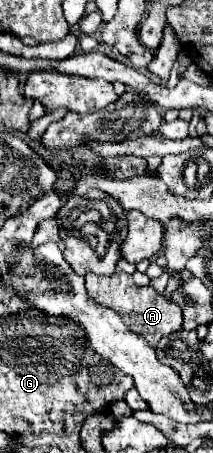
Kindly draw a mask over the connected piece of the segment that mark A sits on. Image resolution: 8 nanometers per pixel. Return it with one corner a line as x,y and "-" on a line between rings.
92,271
86,273
86,291
88,295
100,303
102,307
110,307
116,313
120,313
122,319
126,319
128,329
132,333
144,337
152,347
172,331
178,331
182,327
182,311
176,303
166,299
164,295
156,293
150,285
140,286
132,281
128,273
112,273
112,275
96,275

